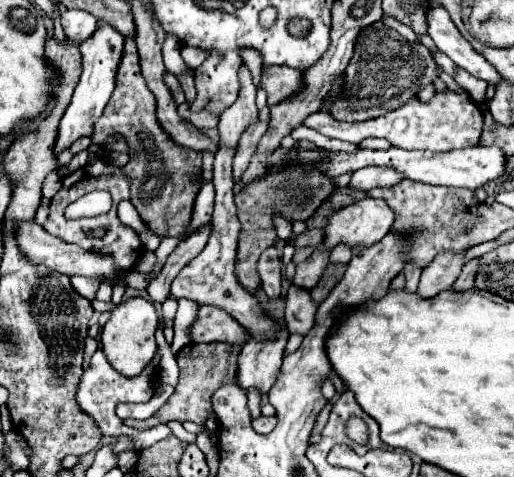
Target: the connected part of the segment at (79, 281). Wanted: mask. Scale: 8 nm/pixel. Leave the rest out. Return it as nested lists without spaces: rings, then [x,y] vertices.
[[[74,276],[74,278],[70,278],[70,280],[72,280],[72,286],[74,286],[74,290],[76,290],[78,294],[82,294],[84,298],[88,298],[90,302],[96,298],[96,290],[98,290],[98,286],[100,286],[98,280],[80,278],[80,276]]]

